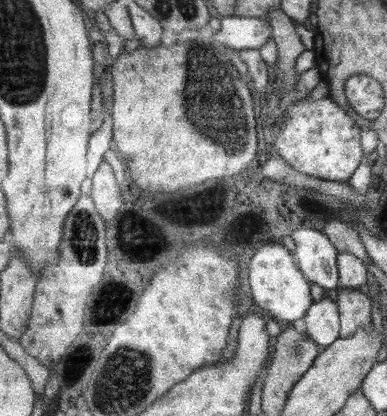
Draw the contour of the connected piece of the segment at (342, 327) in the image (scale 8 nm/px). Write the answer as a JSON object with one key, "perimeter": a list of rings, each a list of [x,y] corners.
{"perimeter":[[[340,287],[334,296],[339,316],[338,338],[354,336],[358,329],[370,332],[370,302],[362,289]]]}

